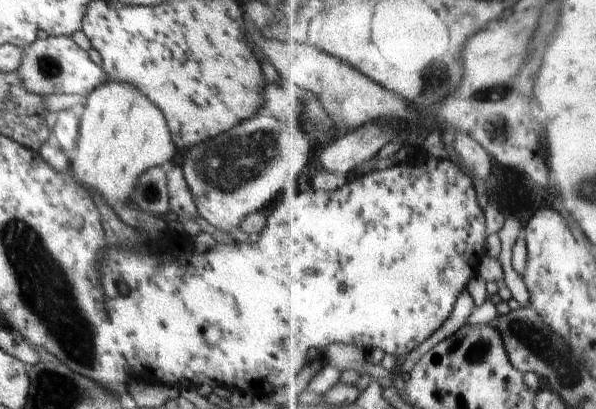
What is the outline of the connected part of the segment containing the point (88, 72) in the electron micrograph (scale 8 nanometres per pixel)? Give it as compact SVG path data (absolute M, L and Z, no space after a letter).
M49 36L36 39L21 49L21 61L16 71L28 92L42 97L45 94L76 94L84 97L107 80L102 68L95 65L89 54L81 49L70 36Z

